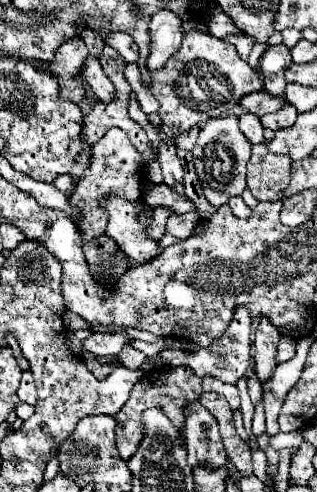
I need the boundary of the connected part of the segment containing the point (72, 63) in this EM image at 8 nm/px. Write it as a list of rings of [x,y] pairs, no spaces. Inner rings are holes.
[[[79,37],[69,39],[67,43],[63,43],[63,47],[59,47],[59,51],[55,51],[55,59],[53,63],[43,63],[37,61],[37,71],[47,71],[49,75],[55,75],[55,79],[59,81],[59,97],[73,101],[81,107],[91,105],[91,99],[87,97],[87,87],[83,83],[83,79],[79,77],[79,71],[83,71],[83,63],[87,61],[89,51],[83,45],[83,41]]]

